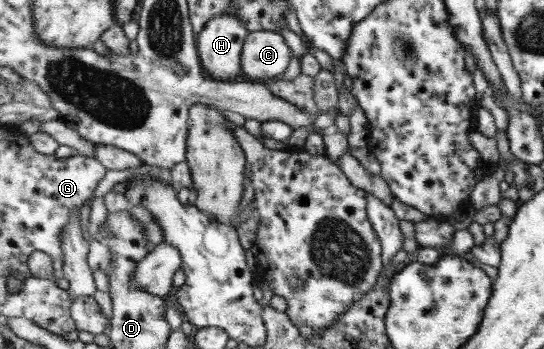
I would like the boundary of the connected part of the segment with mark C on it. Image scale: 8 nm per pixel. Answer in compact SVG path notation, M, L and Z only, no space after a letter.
M270 30L251 32L242 50L242 71L254 82L281 78L292 55L284 34Z

